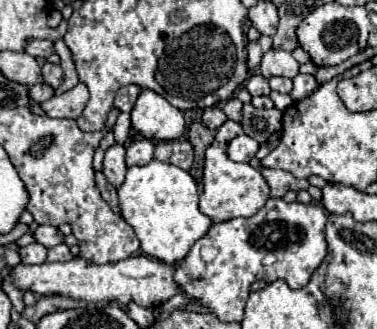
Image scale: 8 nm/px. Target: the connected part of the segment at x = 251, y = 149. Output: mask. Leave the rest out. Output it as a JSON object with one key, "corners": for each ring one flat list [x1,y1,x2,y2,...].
{"corners":[[247,135,235,137,227,149,227,153,233,161,245,161,245,163,249,163,257,151,259,151,259,143]]}

